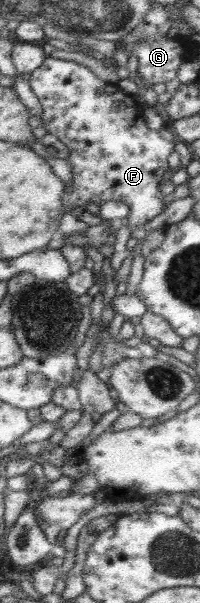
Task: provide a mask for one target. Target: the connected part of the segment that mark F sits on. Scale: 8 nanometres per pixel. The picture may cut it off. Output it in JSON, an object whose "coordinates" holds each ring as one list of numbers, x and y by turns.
{"coordinates":[[47,56,47,58,42,62,40,67,37,67,32,73,29,81,30,88,35,92,36,98,40,100,40,104,42,104,42,126,47,130,48,134,52,134,56,136,66,147,68,148,68,164,72,166,72,179,71,186,68,186,63,191,61,205,66,212,72,212,71,209,75,209,75,207,84,207,87,201,93,201,94,203,100,205,105,201,110,199,115,199,116,201,122,201,129,205,129,214,128,218,128,226,132,228,142,228,147,223,152,221,154,217,158,217,160,213,165,210,166,204,162,200,163,195,158,188,160,185,160,181,163,179,162,175,166,171,168,171,168,157,175,149,176,139,174,139,174,135,170,133,168,130,161,129,159,131,155,131,154,129,149,129,148,125,145,121,145,117,143,115,143,110,145,105,141,104,137,101,135,96,128,95,124,91,122,91,116,83,102,81,99,77,96,77,88,67,82,65,76,61,66,61,63,59,56,59,52,56]]}

